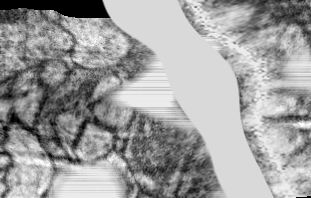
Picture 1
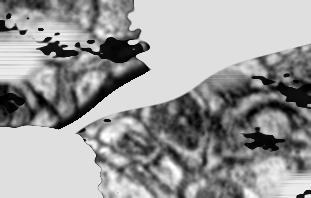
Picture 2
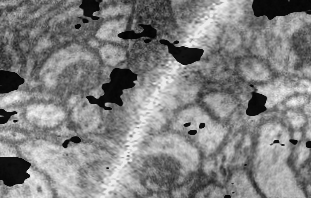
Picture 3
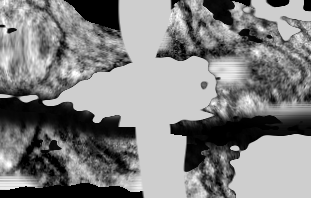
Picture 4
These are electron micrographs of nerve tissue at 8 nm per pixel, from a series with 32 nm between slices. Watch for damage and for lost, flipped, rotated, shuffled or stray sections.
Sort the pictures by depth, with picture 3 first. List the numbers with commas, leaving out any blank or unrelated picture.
3, 2, 1, 4

